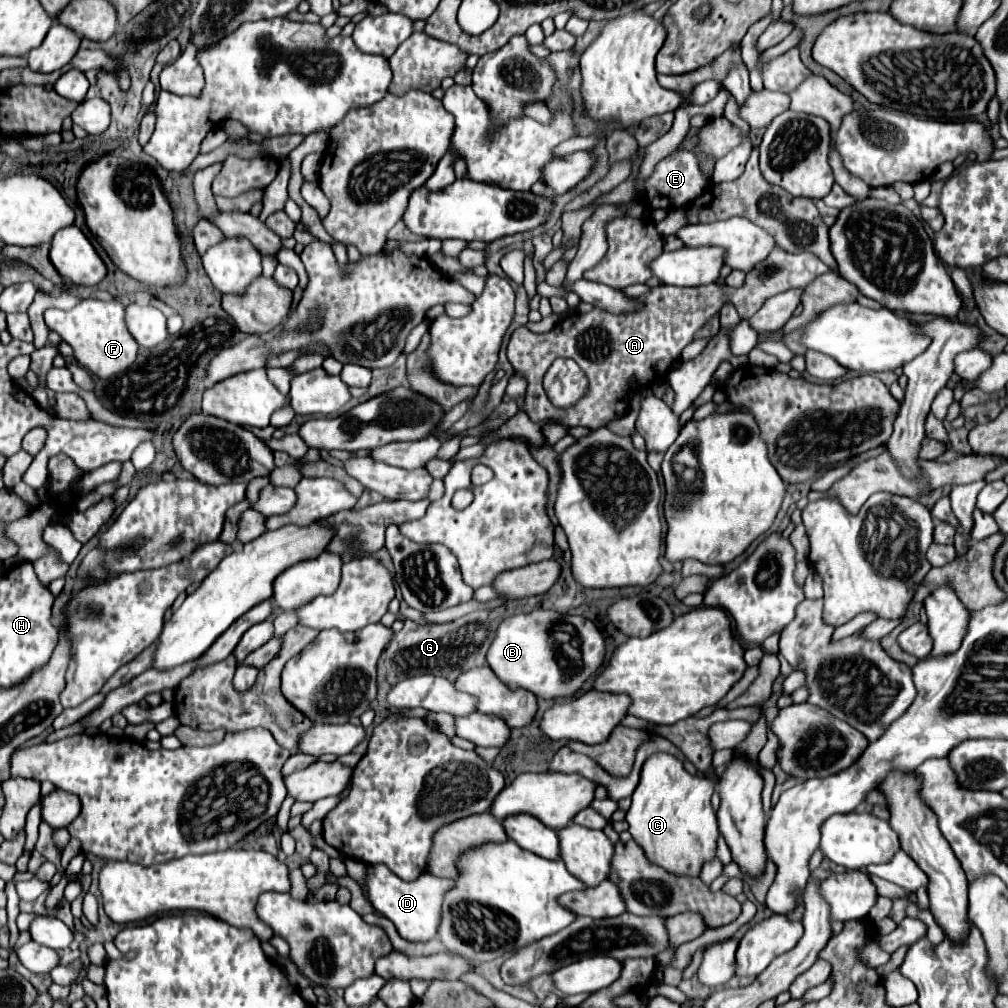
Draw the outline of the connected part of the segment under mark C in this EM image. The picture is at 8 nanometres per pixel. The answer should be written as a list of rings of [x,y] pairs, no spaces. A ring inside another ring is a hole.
[[[656,753],[644,763],[626,821],[630,835],[650,863],[680,877],[698,877],[702,865],[716,857],[720,831],[716,811],[710,805],[712,793],[714,783],[708,777],[690,775],[682,763],[668,753]]]

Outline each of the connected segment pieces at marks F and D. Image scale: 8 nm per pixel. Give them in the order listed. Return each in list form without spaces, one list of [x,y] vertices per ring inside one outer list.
[[[84,299],[80,305],[76,305],[70,311],[48,309],[44,313],[44,319],[46,325],[72,347],[78,365],[82,365],[86,371],[90,371],[100,379],[112,377],[128,369],[138,355],[138,343],[124,325],[124,305],[116,299],[114,301]]]
[[[366,865],[364,885],[374,909],[380,911],[384,917],[388,917],[396,925],[400,937],[408,941],[428,941],[436,937],[442,897],[448,889],[452,889],[454,881],[438,879],[430,873],[422,873],[414,881],[404,881],[398,875],[394,875],[386,865]]]

